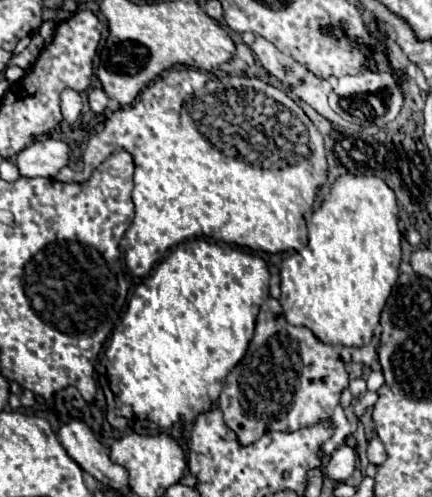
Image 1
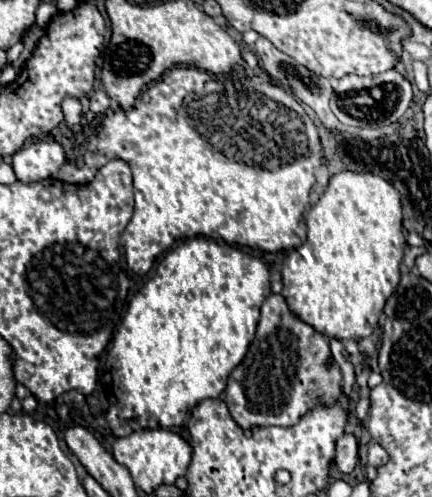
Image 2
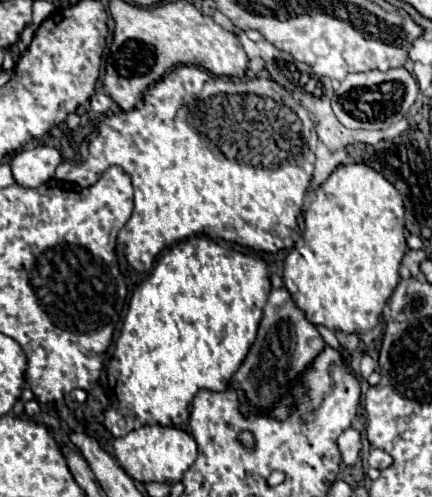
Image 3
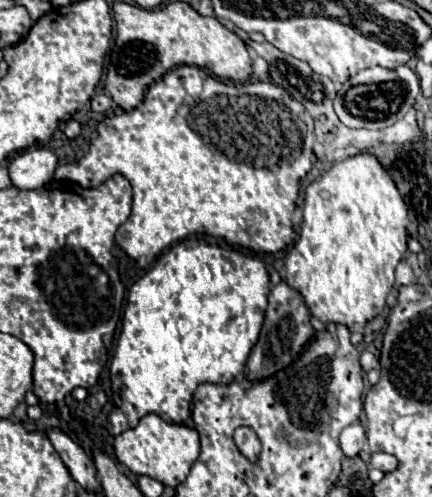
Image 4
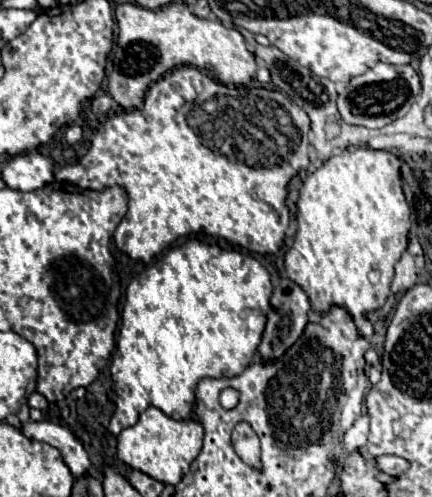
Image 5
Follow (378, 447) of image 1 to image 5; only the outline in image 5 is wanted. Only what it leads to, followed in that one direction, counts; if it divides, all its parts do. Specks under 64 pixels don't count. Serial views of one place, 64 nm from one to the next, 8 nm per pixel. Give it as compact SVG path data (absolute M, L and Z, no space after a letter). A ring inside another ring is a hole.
M376 456L376 466L390 476L398 476L408 468L408 462L400 456Z

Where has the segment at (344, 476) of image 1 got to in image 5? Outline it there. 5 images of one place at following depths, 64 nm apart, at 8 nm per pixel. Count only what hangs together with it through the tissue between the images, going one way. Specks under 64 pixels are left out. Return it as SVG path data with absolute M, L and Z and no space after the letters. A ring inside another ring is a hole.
M360 416L352 428L346 430L344 438L342 438L342 444L344 444L344 450L348 454L360 450L366 446L366 438L368 438L368 416Z

